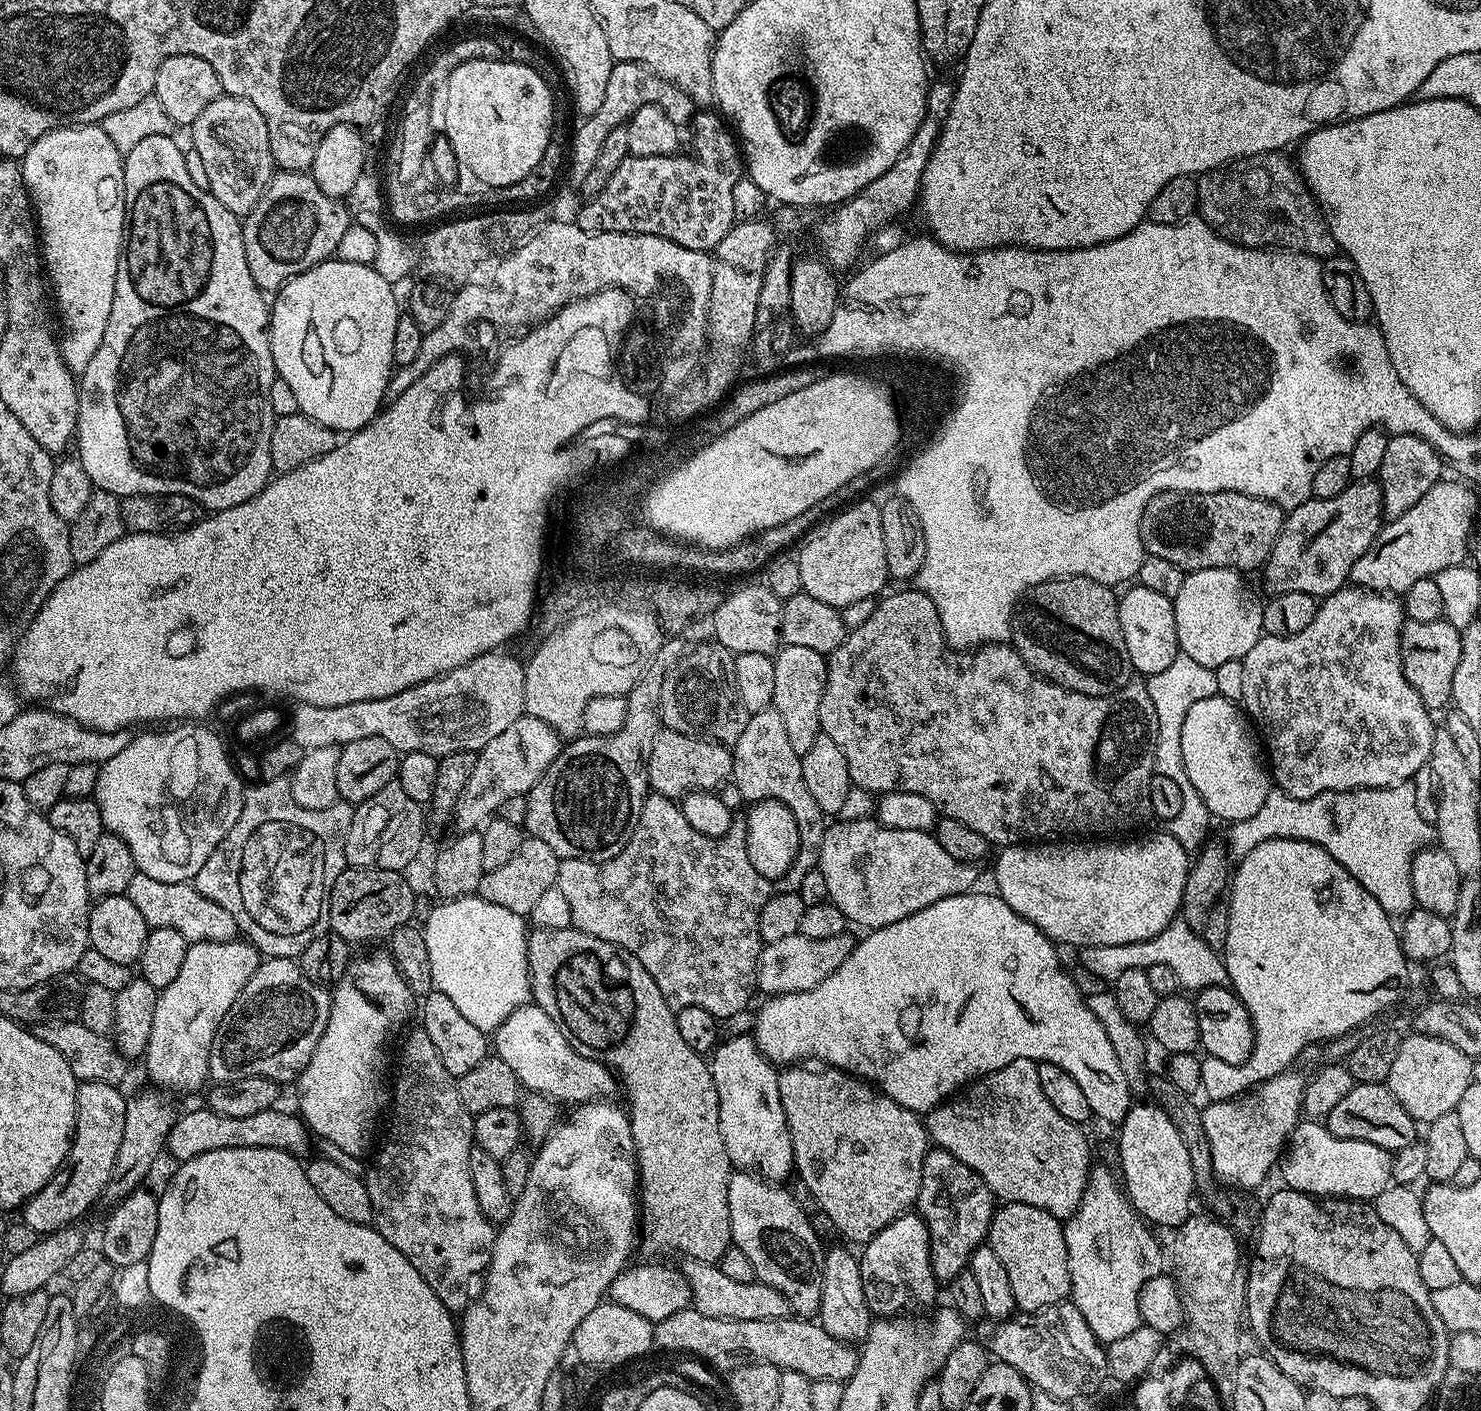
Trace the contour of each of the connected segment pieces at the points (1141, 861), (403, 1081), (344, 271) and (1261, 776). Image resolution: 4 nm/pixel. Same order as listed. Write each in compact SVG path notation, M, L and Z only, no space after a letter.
M1160 830L1160 832L1154 833L1153 836L1144 836L1141 840L1128 840L1125 844L1107 844L1108 842L1104 838L1092 838L1087 842L1076 842L1080 844L1029 842L1027 844L1009 844L1001 847L999 849L1000 857L996 860L995 891L1006 902L1006 906L1010 906L1010 910L1022 914L1022 918L1026 918L1034 926L1038 926L1038 930L1042 930L1057 945L1076 944L1075 947L1081 949L1086 946L1126 946L1134 942L1146 942L1150 938L1162 934L1162 930L1166 930L1166 926L1170 926L1170 922L1180 916L1182 890L1186 886L1186 878L1190 867L1189 849L1183 848L1178 842L1178 838L1174 838L1166 830Z
M422 1030L410 1033L400 1048L400 1065L396 1068L396 1093L392 1096L392 1125L388 1128L388 1141L385 1142L384 1149L377 1154L376 1165L373 1168L371 1165L367 1169L363 1181L370 1194L375 1228L382 1234L382 1238L386 1238L386 1242L390 1242L390 1246L394 1246L398 1250L402 1250L402 1254L406 1254L406 1258L418 1270L418 1274L422 1274L422 1278L426 1278L430 1290L434 1290L434 1294L438 1294L438 1298L442 1298L442 1302L450 1310L457 1310L456 1308L460 1307L463 1309L469 1303L470 1295L468 1296L467 1290L464 1289L464 1283L471 1276L478 1275L477 1277L479 1277L487 1269L488 1263L492 1260L492 1247L498 1231L497 1225L487 1220L478 1206L478 1198L474 1195L474 1182L470 1182L470 1150L474 1147L473 1119L473 1113L468 1112L466 1106L462 1106L457 1077L451 1076L446 1070L446 1066L442 1066L442 1058L438 1058L438 1050L434 1050L434 1042L430 1042L430 1034L426 1034Z
M324 260L321 264L315 264L310 270L298 274L292 280L287 280L275 293L270 304L270 319L268 321L268 337L270 338L270 350L274 358L274 366L279 380L287 382L290 391L296 396L300 412L303 416L314 418L314 422L322 422L322 426L330 426L338 434L351 434L359 428L365 428L372 423L377 412L381 411L388 394L388 383L394 371L392 359L394 358L394 326L402 314L402 308L396 305L396 296L393 285L382 278L371 264L359 264L358 262L346 262L345 260Z
M1218 695L1194 702L1186 713L1186 722L1182 722L1182 762L1186 762L1190 786L1198 790L1217 821L1235 822L1258 814L1266 794L1274 787L1261 741L1243 707Z

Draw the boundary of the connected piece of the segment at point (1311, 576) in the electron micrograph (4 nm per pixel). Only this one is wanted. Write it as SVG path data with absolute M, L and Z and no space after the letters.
M1375 479L1352 483L1342 494L1335 498L1315 498L1307 500L1302 506L1291 509L1285 515L1284 525L1272 547L1272 553L1262 565L1264 588L1268 594L1278 592L1301 592L1317 598L1323 598L1349 583L1354 562L1368 553L1368 547L1376 541L1382 521L1385 519L1382 506L1382 494Z

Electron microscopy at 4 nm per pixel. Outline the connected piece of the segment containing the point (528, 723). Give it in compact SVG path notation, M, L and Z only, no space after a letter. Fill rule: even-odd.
M527 714L520 716L518 718L518 722L512 723L512 725L509 726L508 729L502 730L502 734L498 734L498 738L493 738L493 740L491 740L490 742L486 742L486 746L476 753L474 770L470 773L470 782L466 782L466 790L462 790L462 798L460 799L460 801L458 802L458 806L456 807L456 811L454 813L454 821L456 820L455 831L457 833L477 831L477 829L479 829L481 825L493 819L493 817L495 817L497 813L499 813L502 802L527 797L528 791L533 788L538 781L540 781L540 779L542 778L542 774L546 774L546 770L554 762L554 758L560 753L561 747L561 737L556 735L556 732L554 731L554 729L552 729L551 726L549 726L549 724L547 724L546 722L542 722L538 718L534 718L533 716L529 716Z

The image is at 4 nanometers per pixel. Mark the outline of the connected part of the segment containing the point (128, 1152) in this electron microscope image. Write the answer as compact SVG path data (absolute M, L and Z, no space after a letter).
M140 1092L137 1096L129 1095L126 1099L126 1130L122 1130L122 1146L118 1146L118 1158L114 1162L112 1181L104 1188L103 1203L115 1206L145 1183L152 1163L165 1151L168 1135L174 1126L178 1109L168 1100L163 1100L161 1093Z

